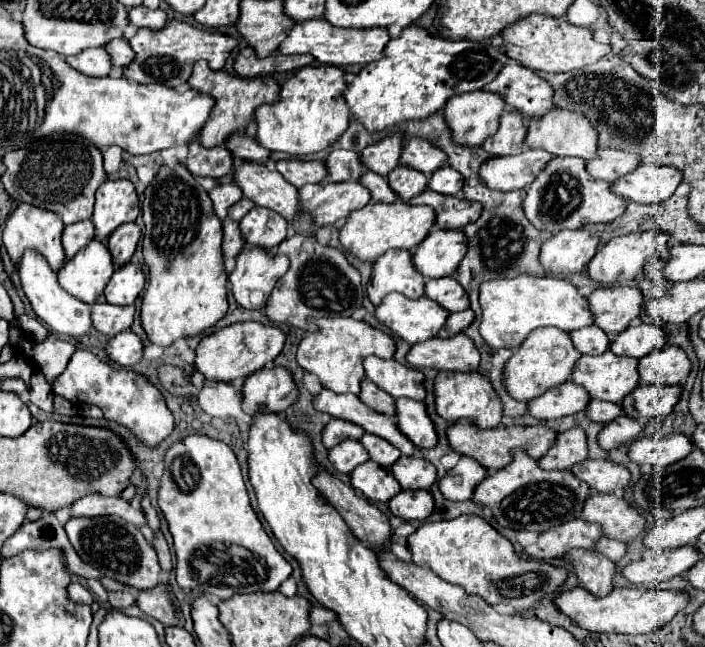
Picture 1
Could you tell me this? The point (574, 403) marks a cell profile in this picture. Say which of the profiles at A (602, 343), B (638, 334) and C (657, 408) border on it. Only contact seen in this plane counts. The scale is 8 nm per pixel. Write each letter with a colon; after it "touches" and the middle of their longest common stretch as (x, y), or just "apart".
A: apart
B: apart
C: apart

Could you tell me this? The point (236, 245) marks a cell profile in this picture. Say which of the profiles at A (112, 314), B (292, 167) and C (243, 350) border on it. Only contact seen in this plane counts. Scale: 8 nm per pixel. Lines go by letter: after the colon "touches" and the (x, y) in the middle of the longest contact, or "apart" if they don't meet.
A: apart
B: apart
C: apart

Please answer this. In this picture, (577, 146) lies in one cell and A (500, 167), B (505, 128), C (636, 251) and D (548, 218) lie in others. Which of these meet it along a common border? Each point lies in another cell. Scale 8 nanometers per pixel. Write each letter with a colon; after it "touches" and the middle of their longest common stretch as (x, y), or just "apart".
A: touches (541, 148)
B: touches (526, 135)
C: apart
D: touches (580, 156)

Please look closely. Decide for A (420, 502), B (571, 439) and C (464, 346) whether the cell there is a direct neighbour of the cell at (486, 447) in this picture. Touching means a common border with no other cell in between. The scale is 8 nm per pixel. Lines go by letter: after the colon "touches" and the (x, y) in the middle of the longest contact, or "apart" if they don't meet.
A: apart
B: touches (550, 447)
C: apart

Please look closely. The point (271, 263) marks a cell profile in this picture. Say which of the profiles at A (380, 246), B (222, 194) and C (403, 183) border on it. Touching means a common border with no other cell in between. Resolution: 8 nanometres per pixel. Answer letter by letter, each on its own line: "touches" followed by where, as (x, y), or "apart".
A: apart
B: apart
C: apart

